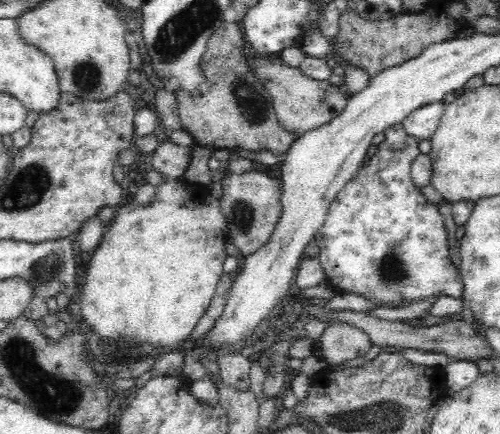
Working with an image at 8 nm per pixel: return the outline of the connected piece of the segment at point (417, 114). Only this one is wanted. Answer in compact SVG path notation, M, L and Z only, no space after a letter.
M442 100L425 104L411 112L401 123L407 134L420 140L430 139L441 121L445 103Z

